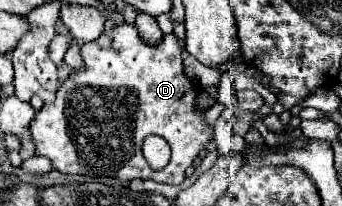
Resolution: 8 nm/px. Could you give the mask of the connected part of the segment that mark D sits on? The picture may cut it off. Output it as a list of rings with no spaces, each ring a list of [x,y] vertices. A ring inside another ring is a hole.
[[[117,24],[93,40],[81,46],[83,68],[71,70],[67,80],[57,90],[57,98],[45,104],[37,118],[31,122],[31,136],[37,146],[39,156],[47,156],[53,168],[63,174],[93,174],[111,176],[119,180],[155,180],[165,184],[181,184],[185,180],[185,170],[193,164],[207,142],[213,140],[213,128],[205,122],[205,112],[197,108],[199,88],[183,72],[181,40],[175,34],[167,34],[159,46],[149,46],[139,38],[135,24]],[[149,134],[163,136],[171,150],[171,162],[163,170],[149,168],[141,154],[141,142]]]

